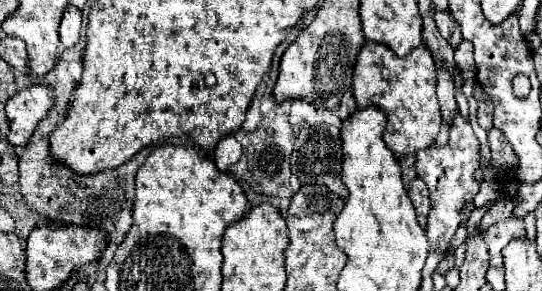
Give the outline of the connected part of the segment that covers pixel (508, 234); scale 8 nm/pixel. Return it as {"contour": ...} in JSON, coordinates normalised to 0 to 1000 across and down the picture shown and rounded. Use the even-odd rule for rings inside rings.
{"contour":[[[937,753],[937,759],[915,766],[897,794],[893,828],[900,835],[904,918],[926,918],[926,856],[956,814],[970,814],[967,766],[956,753]]]}

